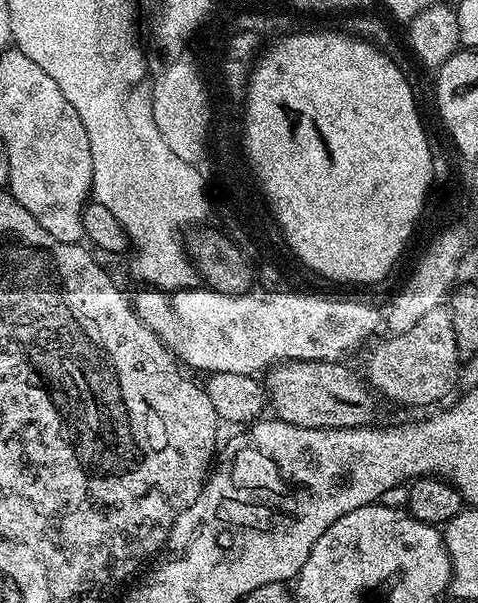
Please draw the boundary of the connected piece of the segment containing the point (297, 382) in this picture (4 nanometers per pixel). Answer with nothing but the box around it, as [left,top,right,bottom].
[263,361,378,429]

